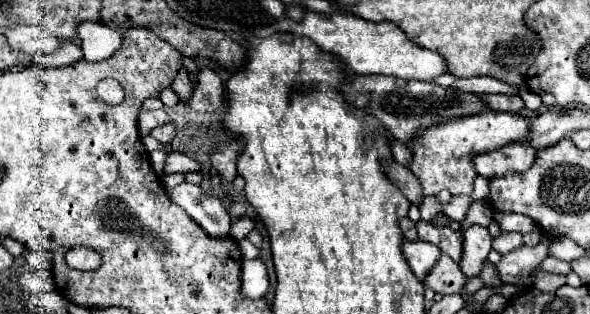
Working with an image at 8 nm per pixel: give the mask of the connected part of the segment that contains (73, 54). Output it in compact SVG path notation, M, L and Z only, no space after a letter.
M64 40L56 54L38 54L38 56L34 56L36 66L48 66L48 68L70 66L70 64L76 64L80 60L82 60L80 46L72 40Z

